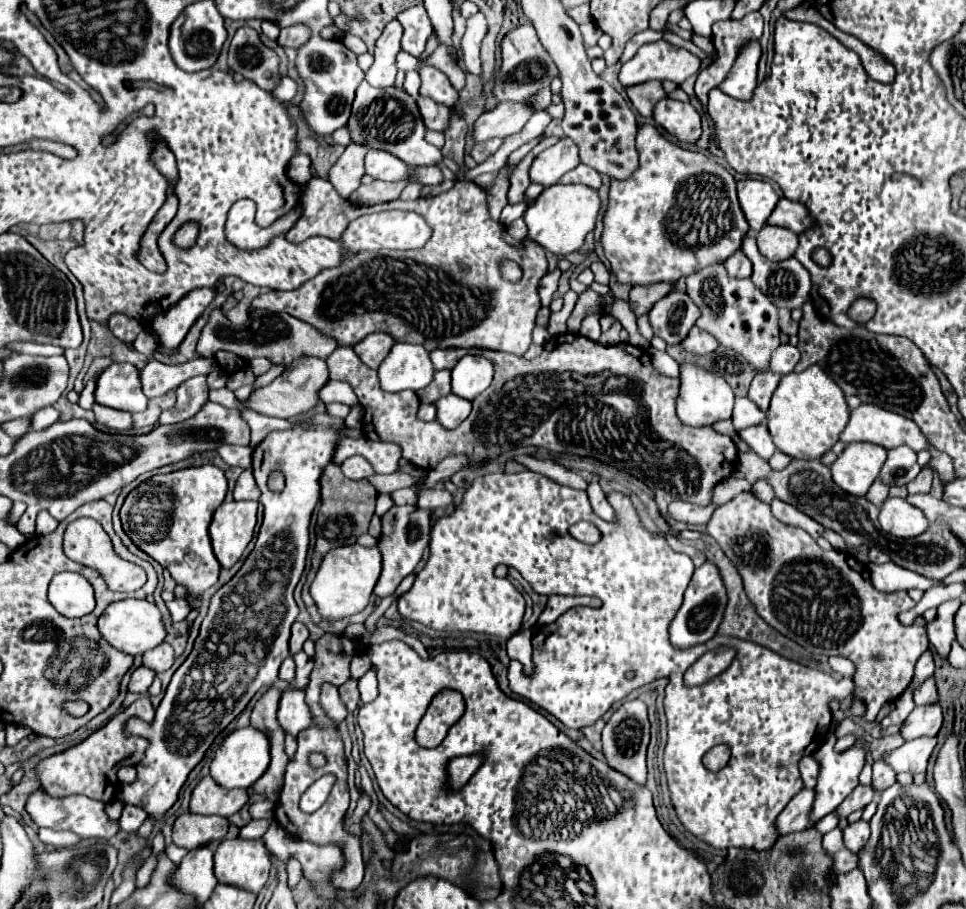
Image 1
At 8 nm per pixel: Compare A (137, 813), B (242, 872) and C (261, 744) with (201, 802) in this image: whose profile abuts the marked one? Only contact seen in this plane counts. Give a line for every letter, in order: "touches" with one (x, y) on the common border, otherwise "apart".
A: apart
B: apart
C: touches (224, 787)

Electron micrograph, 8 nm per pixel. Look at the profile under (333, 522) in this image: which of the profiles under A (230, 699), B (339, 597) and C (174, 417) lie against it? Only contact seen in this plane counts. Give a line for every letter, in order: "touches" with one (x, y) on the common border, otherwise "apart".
A: touches (319, 480)
B: touches (338, 547)
C: apart

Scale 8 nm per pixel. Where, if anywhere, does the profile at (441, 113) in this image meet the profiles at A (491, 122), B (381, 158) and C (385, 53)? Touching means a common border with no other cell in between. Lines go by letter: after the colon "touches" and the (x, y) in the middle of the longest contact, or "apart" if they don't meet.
A: apart
B: apart
C: apart

